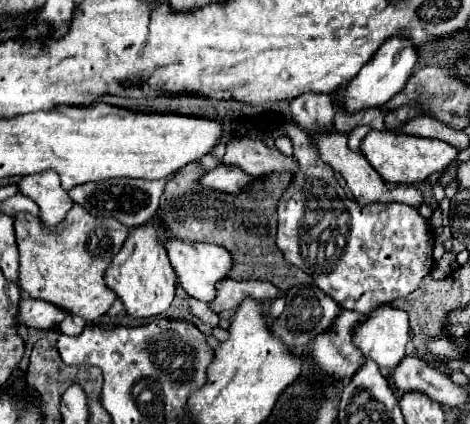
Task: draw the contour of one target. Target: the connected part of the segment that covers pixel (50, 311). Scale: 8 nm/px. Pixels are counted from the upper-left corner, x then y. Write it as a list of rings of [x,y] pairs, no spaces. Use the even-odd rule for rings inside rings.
[[[22,292],[22,298],[18,304],[18,314],[16,314],[16,324],[24,324],[24,326],[36,328],[36,330],[50,330],[50,328],[56,328],[62,322],[62,318],[66,318],[66,316],[70,316],[70,314],[44,300],[34,300]]]

